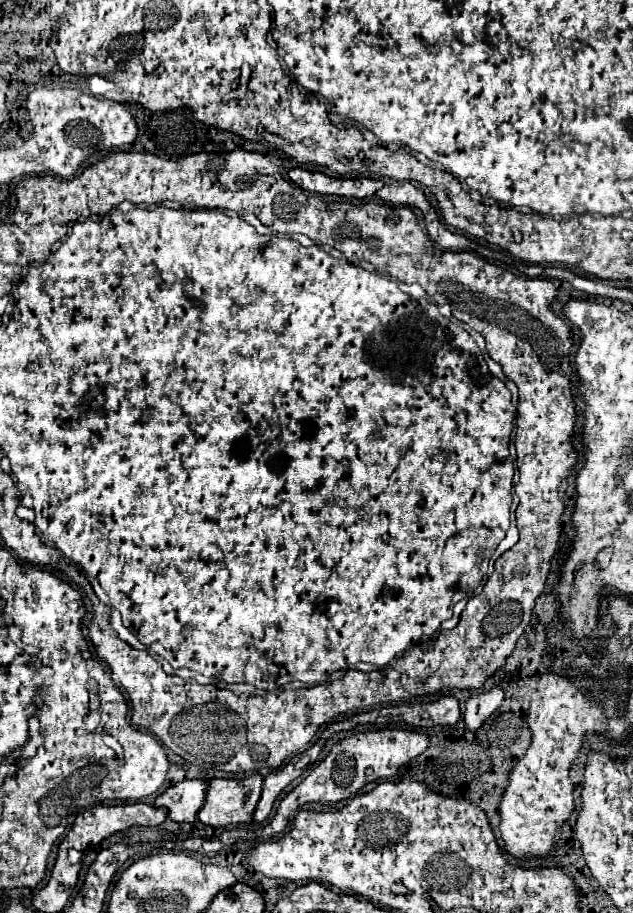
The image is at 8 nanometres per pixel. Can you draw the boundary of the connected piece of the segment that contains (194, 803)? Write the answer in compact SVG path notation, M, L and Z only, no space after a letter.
M185 780L171 786L165 794L159 796L159 804L169 808L169 818L175 822L195 822L197 812L205 804L207 796L205 780Z

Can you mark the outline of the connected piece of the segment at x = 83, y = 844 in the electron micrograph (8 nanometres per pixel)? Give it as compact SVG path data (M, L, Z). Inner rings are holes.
M135 802L135 804L117 804L117 806L93 806L93 808L85 808L73 822L71 830L67 832L67 836L63 838L63 846L61 848L75 848L75 850L87 850L89 846L99 844L101 840L109 838L115 832L127 830L131 826L161 826L167 820L167 808L155 808L143 802Z

